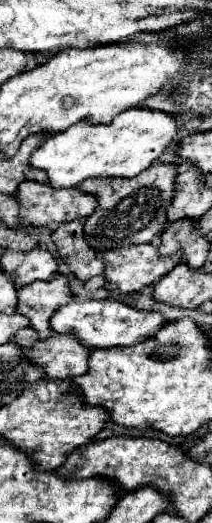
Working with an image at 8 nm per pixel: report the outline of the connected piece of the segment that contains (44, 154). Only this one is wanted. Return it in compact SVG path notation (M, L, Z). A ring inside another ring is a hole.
M128 109L116 115L106 125L90 125L86 121L72 125L70 129L56 133L44 141L28 159L28 165L42 169L48 175L48 185L54 189L76 187L84 179L92 177L136 177L156 161L162 151L174 141L178 133L176 119L162 111Z

